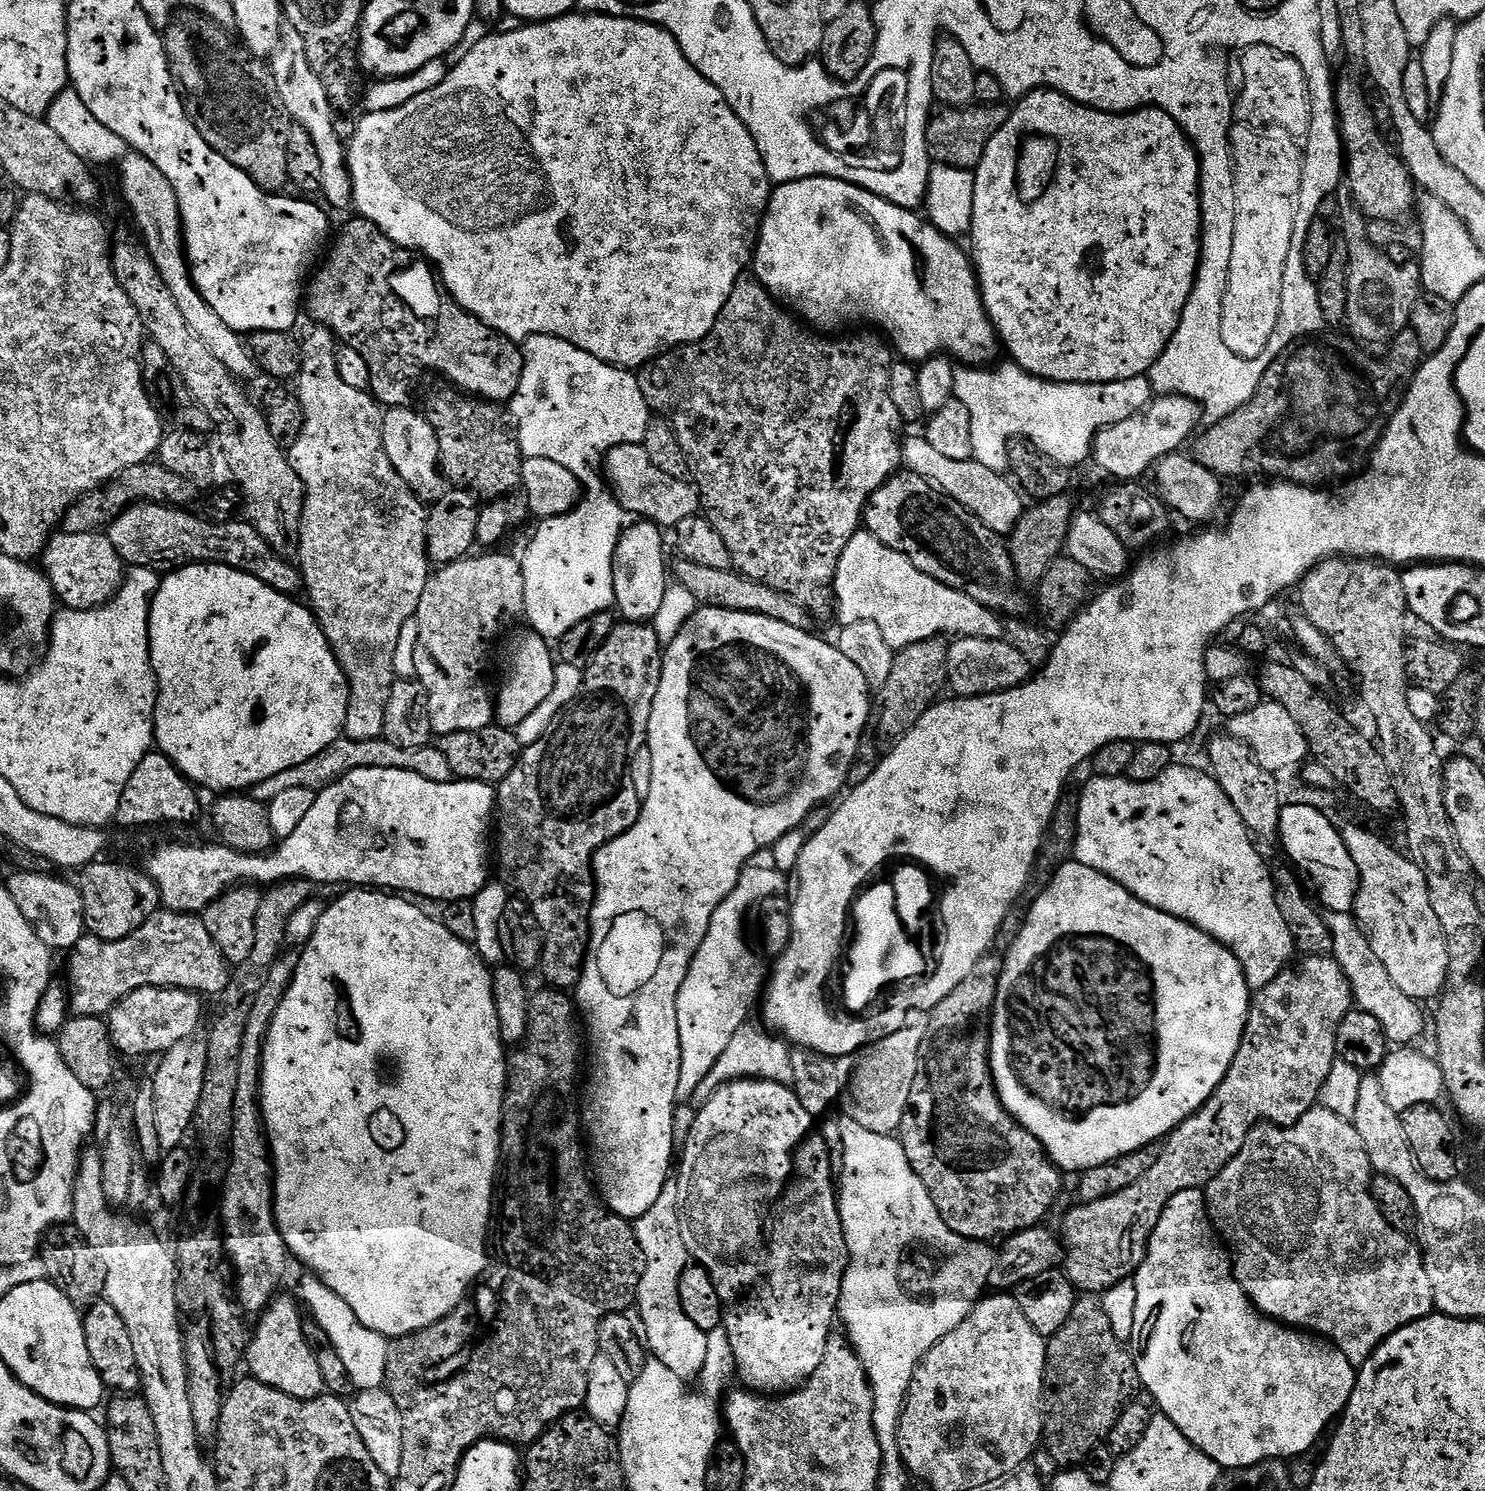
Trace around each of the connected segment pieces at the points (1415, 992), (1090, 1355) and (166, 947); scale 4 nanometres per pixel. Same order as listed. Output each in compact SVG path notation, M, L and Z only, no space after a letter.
M1348 824L1343 825L1342 831L1346 850L1350 850L1350 858L1354 858L1354 866L1358 866L1360 875L1360 889L1356 895L1354 915L1364 925L1368 939L1374 946L1374 954L1378 954L1382 966L1386 966L1394 986L1398 986L1402 994L1417 1002L1432 999L1435 1001L1448 984L1450 954L1438 914L1434 914L1434 906L1430 906L1430 890L1423 870L1401 849L1400 853L1398 849L1391 848L1382 837L1375 836L1368 828Z
M1080 1298L1077 1299L1074 1310L1070 1310L1070 1318L1066 1318L1066 1326L1062 1326L1062 1330L1058 1330L1058 1334L1054 1334L1048 1341L1048 1364L1044 1368L1044 1399L1042 1415L1044 1418L1044 1434L1042 1437L1043 1451L1048 1451L1048 1456L1057 1465L1060 1470L1072 1470L1077 1466L1083 1465L1086 1454L1090 1454L1090 1450L1101 1447L1107 1441L1110 1430L1114 1430L1114 1422L1118 1422L1118 1418L1122 1414L1122 1410L1133 1403L1132 1396L1138 1392L1138 1370L1136 1369L1136 1361L1133 1353L1128 1352L1125 1345L1118 1339L1114 1338L1114 1330L1110 1330L1110 1318L1106 1318L1106 1310L1103 1303L1096 1298Z
M155 912L134 934L121 940L103 940L91 934L85 934L71 949L68 960L68 1006L72 1016L107 1017L112 1007L122 998L126 998L139 988L181 988L195 992L201 997L219 998L222 990L232 983L233 969L225 960L222 950L210 938L203 919L191 912Z

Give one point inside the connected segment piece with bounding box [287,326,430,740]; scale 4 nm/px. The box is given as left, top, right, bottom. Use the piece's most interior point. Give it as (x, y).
(363, 559)

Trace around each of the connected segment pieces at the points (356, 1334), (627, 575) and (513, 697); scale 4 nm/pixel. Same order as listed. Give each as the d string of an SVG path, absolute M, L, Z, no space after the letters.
M304 1274L296 1292L299 1303L307 1311L308 1308L312 1311L312 1316L316 1319L313 1320L315 1327L323 1330L328 1343L338 1354L338 1358L342 1358L343 1364L346 1365L346 1374L350 1374L353 1389L359 1391L383 1389L389 1337L362 1326L362 1322L358 1322L358 1314L354 1314L354 1310L350 1310L350 1306L346 1306L346 1302L342 1298L338 1298L338 1294L334 1294L334 1290L330 1290L330 1286L323 1284L317 1276Z
M632 522L620 533L620 541L614 554L615 607L628 622L652 622L660 613L662 598L670 587L670 572L664 569L664 536L651 522Z
M523 630L512 640L512 653L508 656L508 673L500 684L500 692L495 693L496 719L495 723L502 728L515 730L542 702L546 702L550 690L554 690L554 674L556 673L557 661L554 652L550 649L549 641L537 632Z

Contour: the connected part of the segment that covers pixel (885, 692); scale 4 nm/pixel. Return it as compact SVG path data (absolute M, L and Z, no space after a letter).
M943 639L923 640L896 652L894 670L890 670L886 686L875 689L872 715L868 717L867 729L860 740L860 754L848 775L849 785L855 786L870 778L882 754L891 752L894 745L916 725L918 718L922 718L922 714L937 703L941 695L939 692L945 691L947 683L948 644Z

